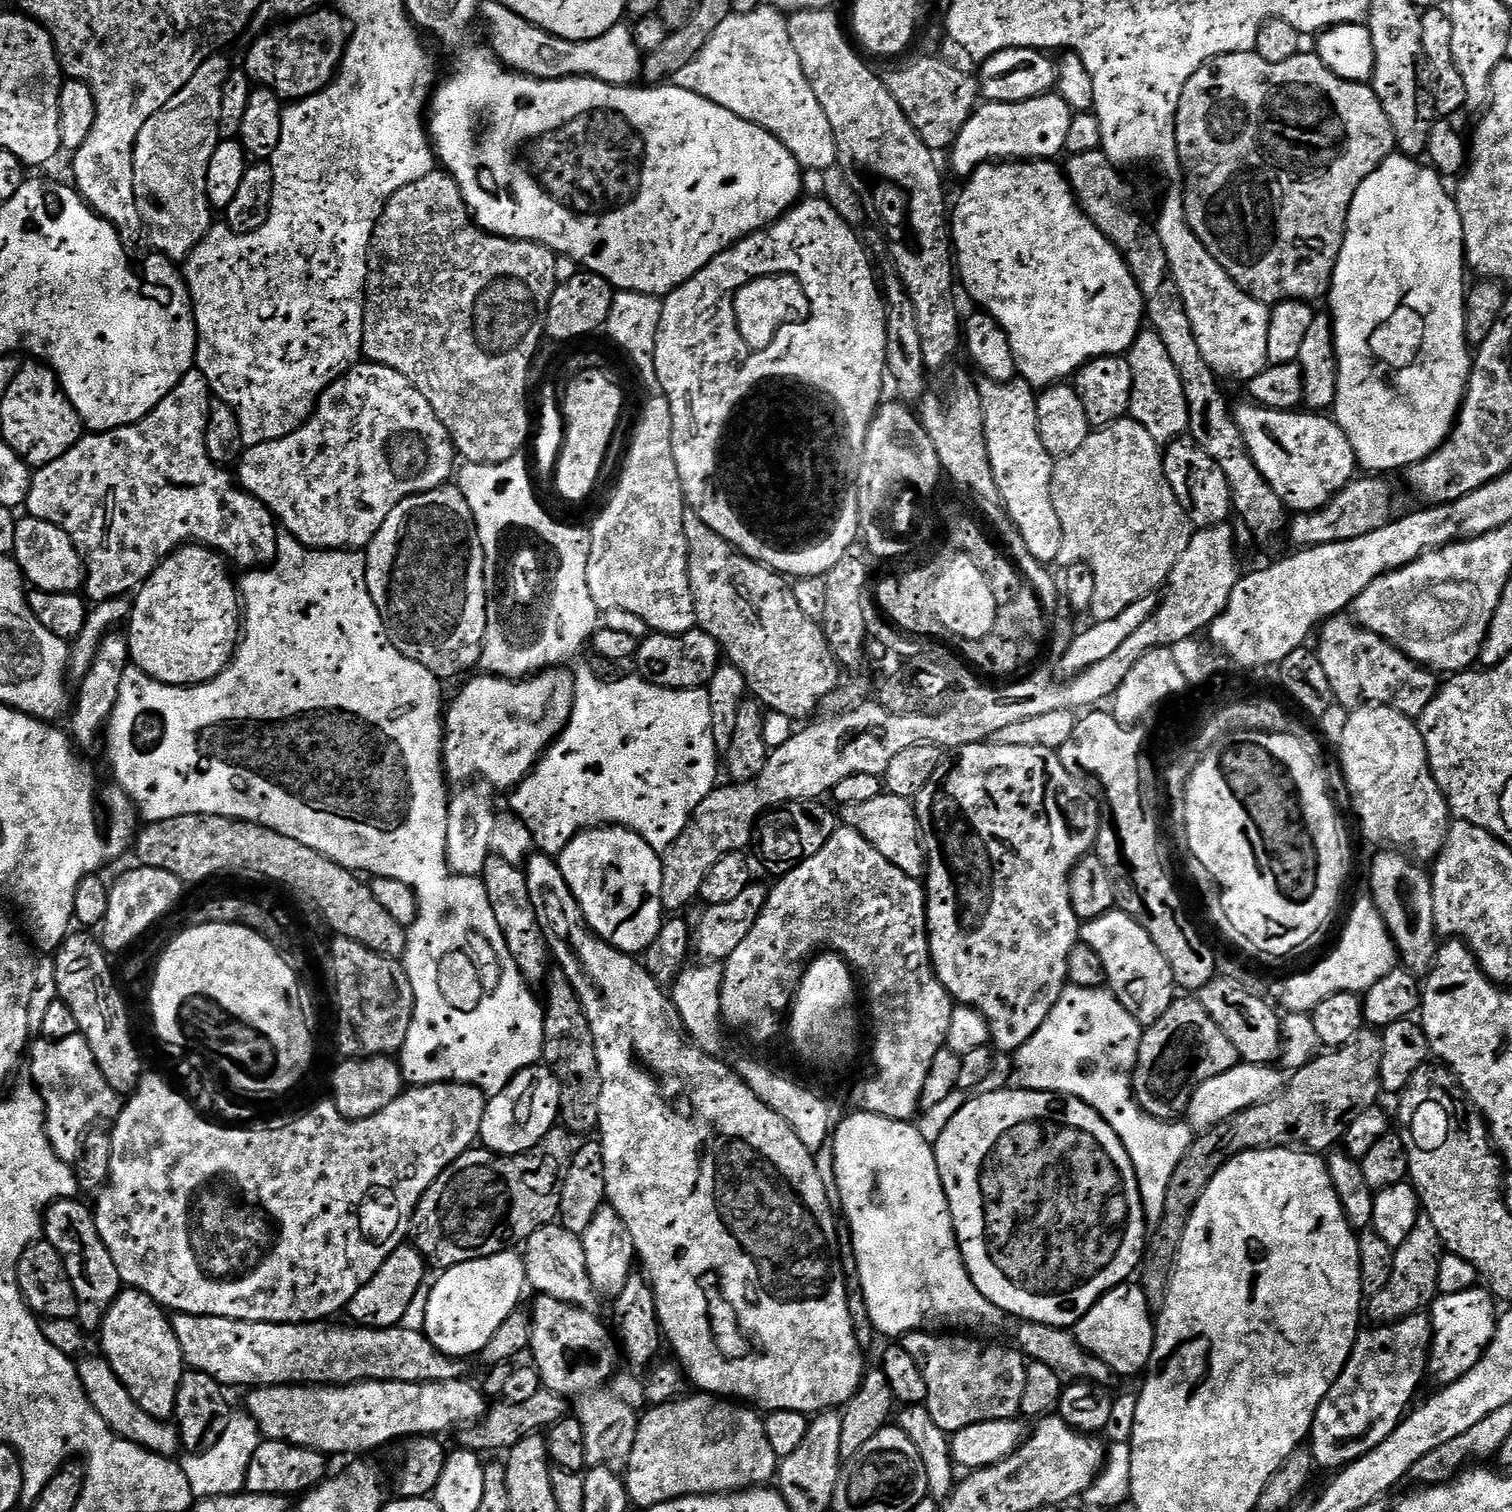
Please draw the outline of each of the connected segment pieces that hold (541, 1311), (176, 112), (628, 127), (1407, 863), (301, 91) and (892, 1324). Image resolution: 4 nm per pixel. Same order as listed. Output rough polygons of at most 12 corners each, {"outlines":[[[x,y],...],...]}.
{"outlines":[[[546,1295],[531,1363],[574,1402],[586,1465],[627,1461],[638,1412],[609,1387],[609,1325]],[[214,54],[142,126],[141,225],[173,262],[214,227],[206,170],[230,64]],[[464,48],[426,127],[479,228],[663,298],[801,199],[672,82]],[[1380,850],[1370,899],[1398,960],[1427,973],[1438,947],[1432,877]],[[317,10],[272,26],[243,67],[295,102],[332,83],[349,29]],[[863,1110],[830,1149],[866,1320],[980,1334],[935,1147]]]}

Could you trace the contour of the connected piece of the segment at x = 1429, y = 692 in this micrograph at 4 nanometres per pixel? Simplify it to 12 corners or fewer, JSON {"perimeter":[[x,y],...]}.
{"perimeter":[[1348,614],[1318,628],[1333,697],[1419,717],[1438,691],[1416,663]]}

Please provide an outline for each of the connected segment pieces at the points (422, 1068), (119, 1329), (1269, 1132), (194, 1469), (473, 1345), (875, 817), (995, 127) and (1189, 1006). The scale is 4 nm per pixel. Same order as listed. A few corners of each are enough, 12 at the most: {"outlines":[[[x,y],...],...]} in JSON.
{"outlines":[[[277,535],[206,684],[106,725],[141,821],[416,891],[409,1085],[497,1096],[544,1010],[450,874],[441,681],[365,553]],[[125,1287],[99,1351],[146,1414],[171,1421],[186,1365],[165,1309]],[[1380,1032],[1295,1069],[1178,1162],[1138,1283],[1164,1303],[1209,1178],[1255,1148],[1327,1149],[1377,1103]],[[233,1414],[222,1438],[179,1466],[193,1497],[245,1491],[262,1443],[247,1414]],[[505,1250],[441,1271],[422,1331],[475,1357],[526,1291]],[[881,794],[845,804],[858,830],[902,874],[925,879],[914,804]],[[1055,91],[981,103],[950,149],[967,178],[985,162],[1052,160],[1072,107]],[[1199,999],[1143,1029],[1132,1094],[1171,1121],[1193,1086],[1238,1063]]]}

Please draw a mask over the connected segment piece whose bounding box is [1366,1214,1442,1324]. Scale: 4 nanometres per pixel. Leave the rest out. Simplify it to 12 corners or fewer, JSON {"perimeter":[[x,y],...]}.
{"perimeter":[[1421,1214],[1366,1316],[1390,1324],[1437,1295],[1442,1245]]}

